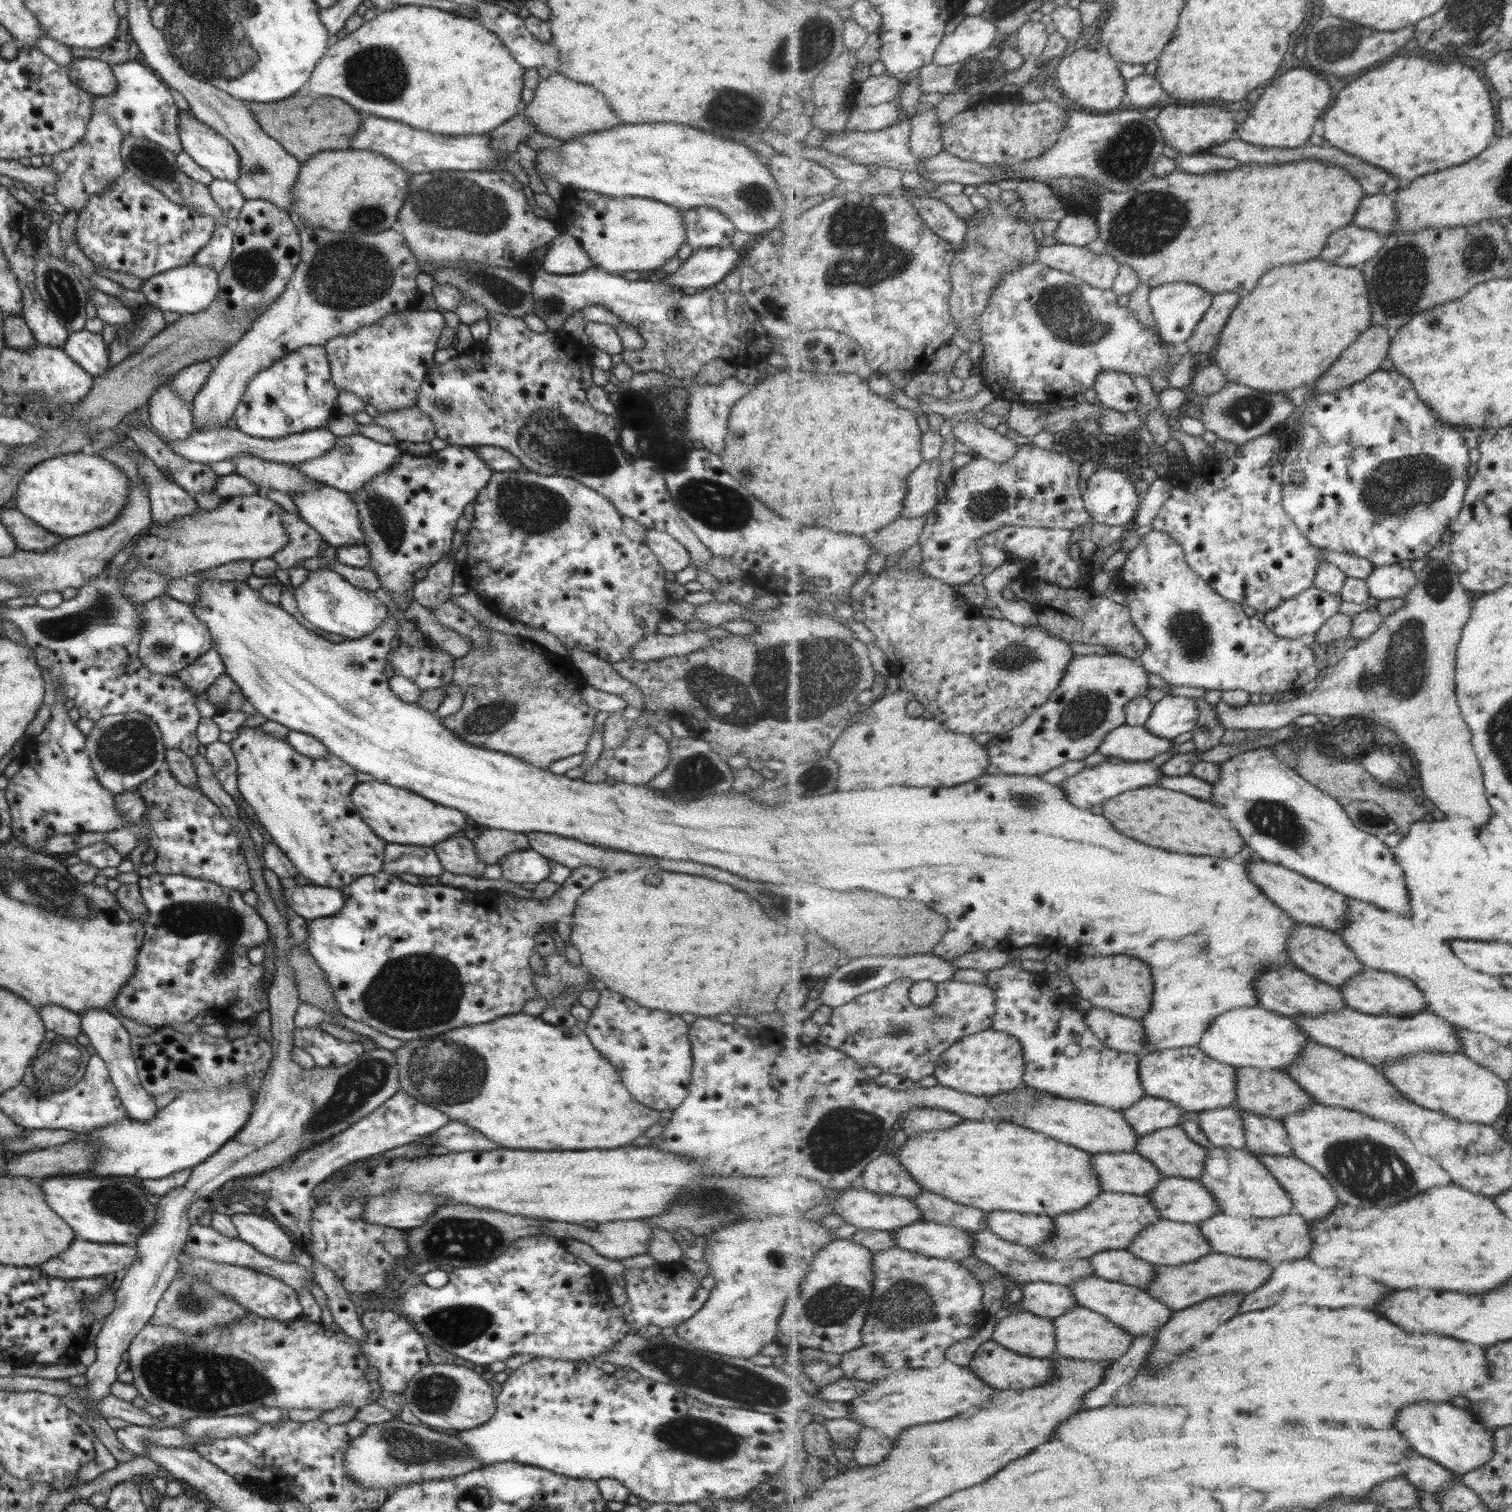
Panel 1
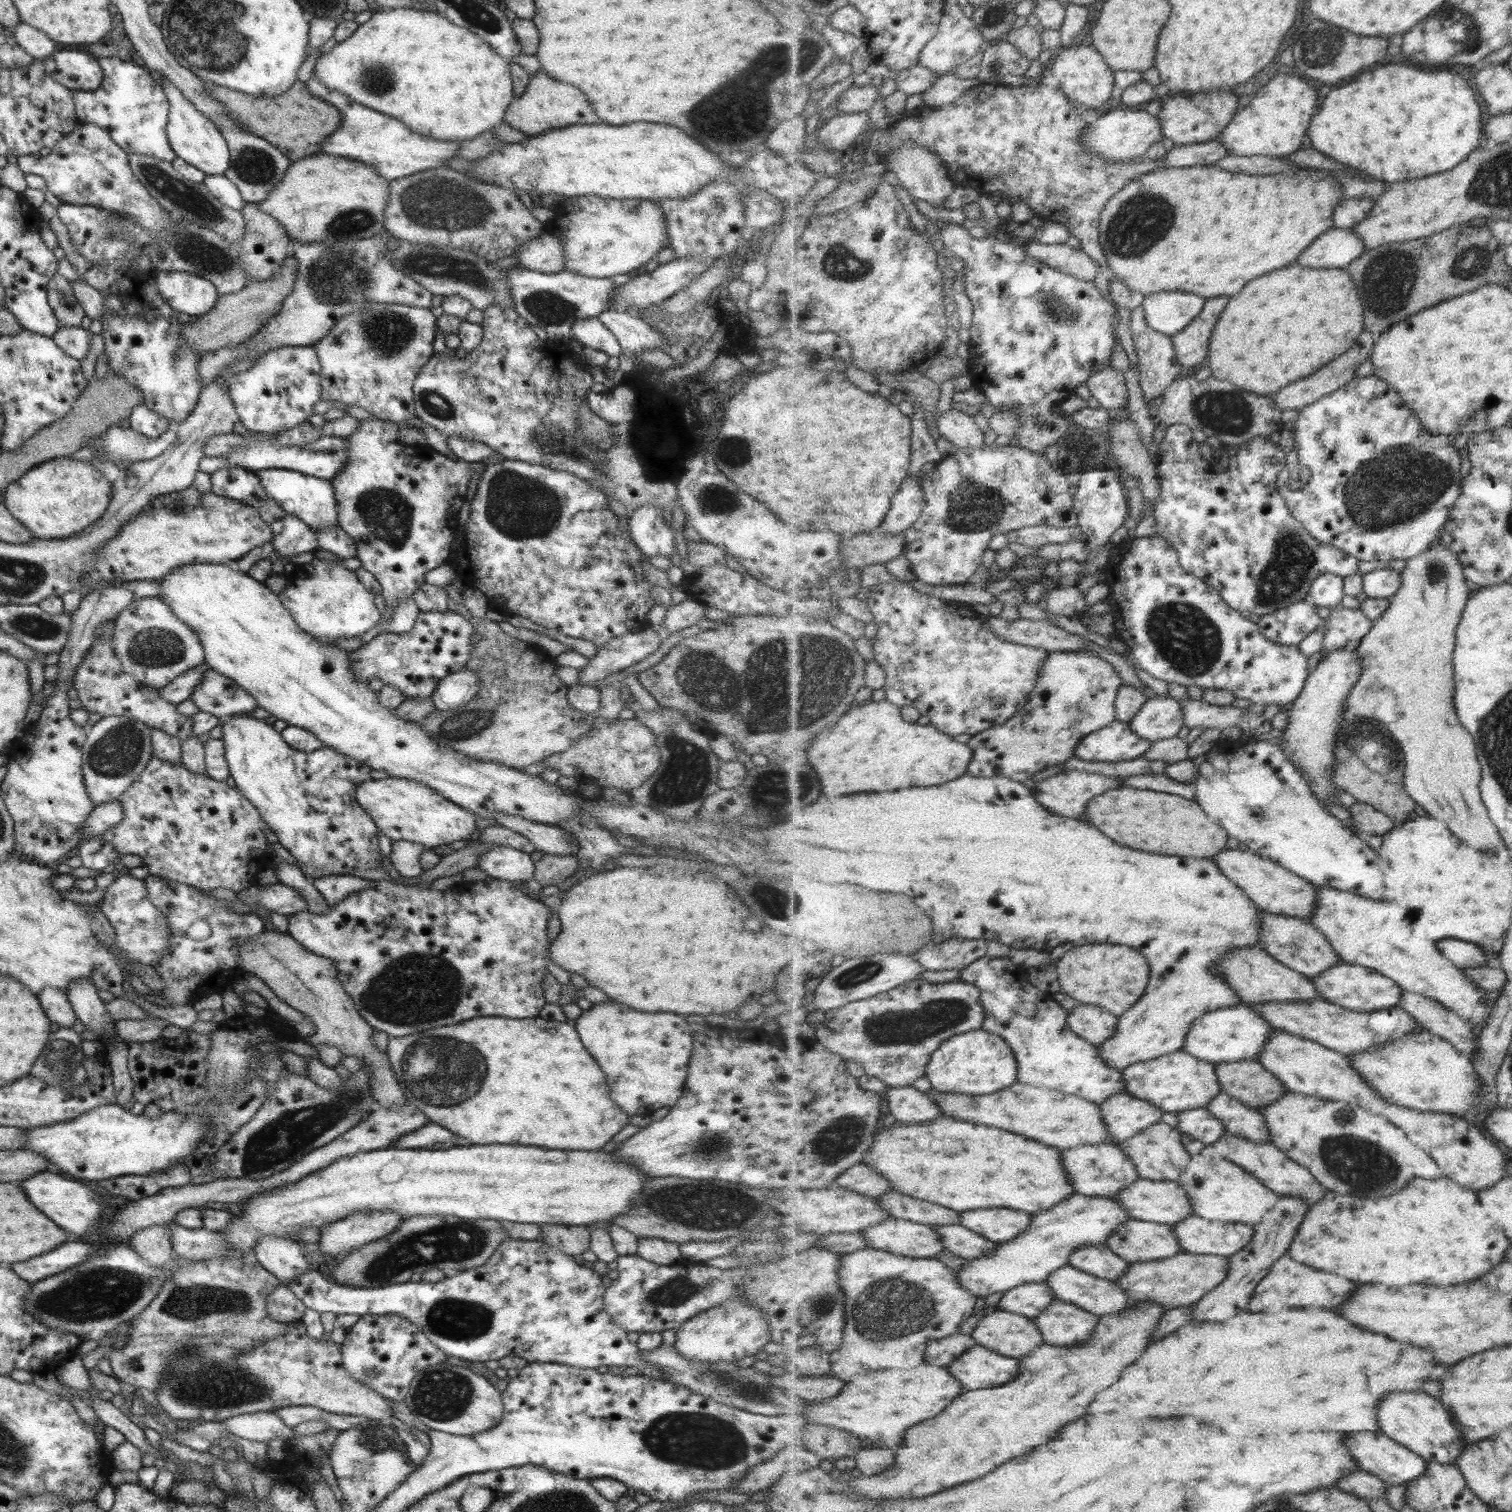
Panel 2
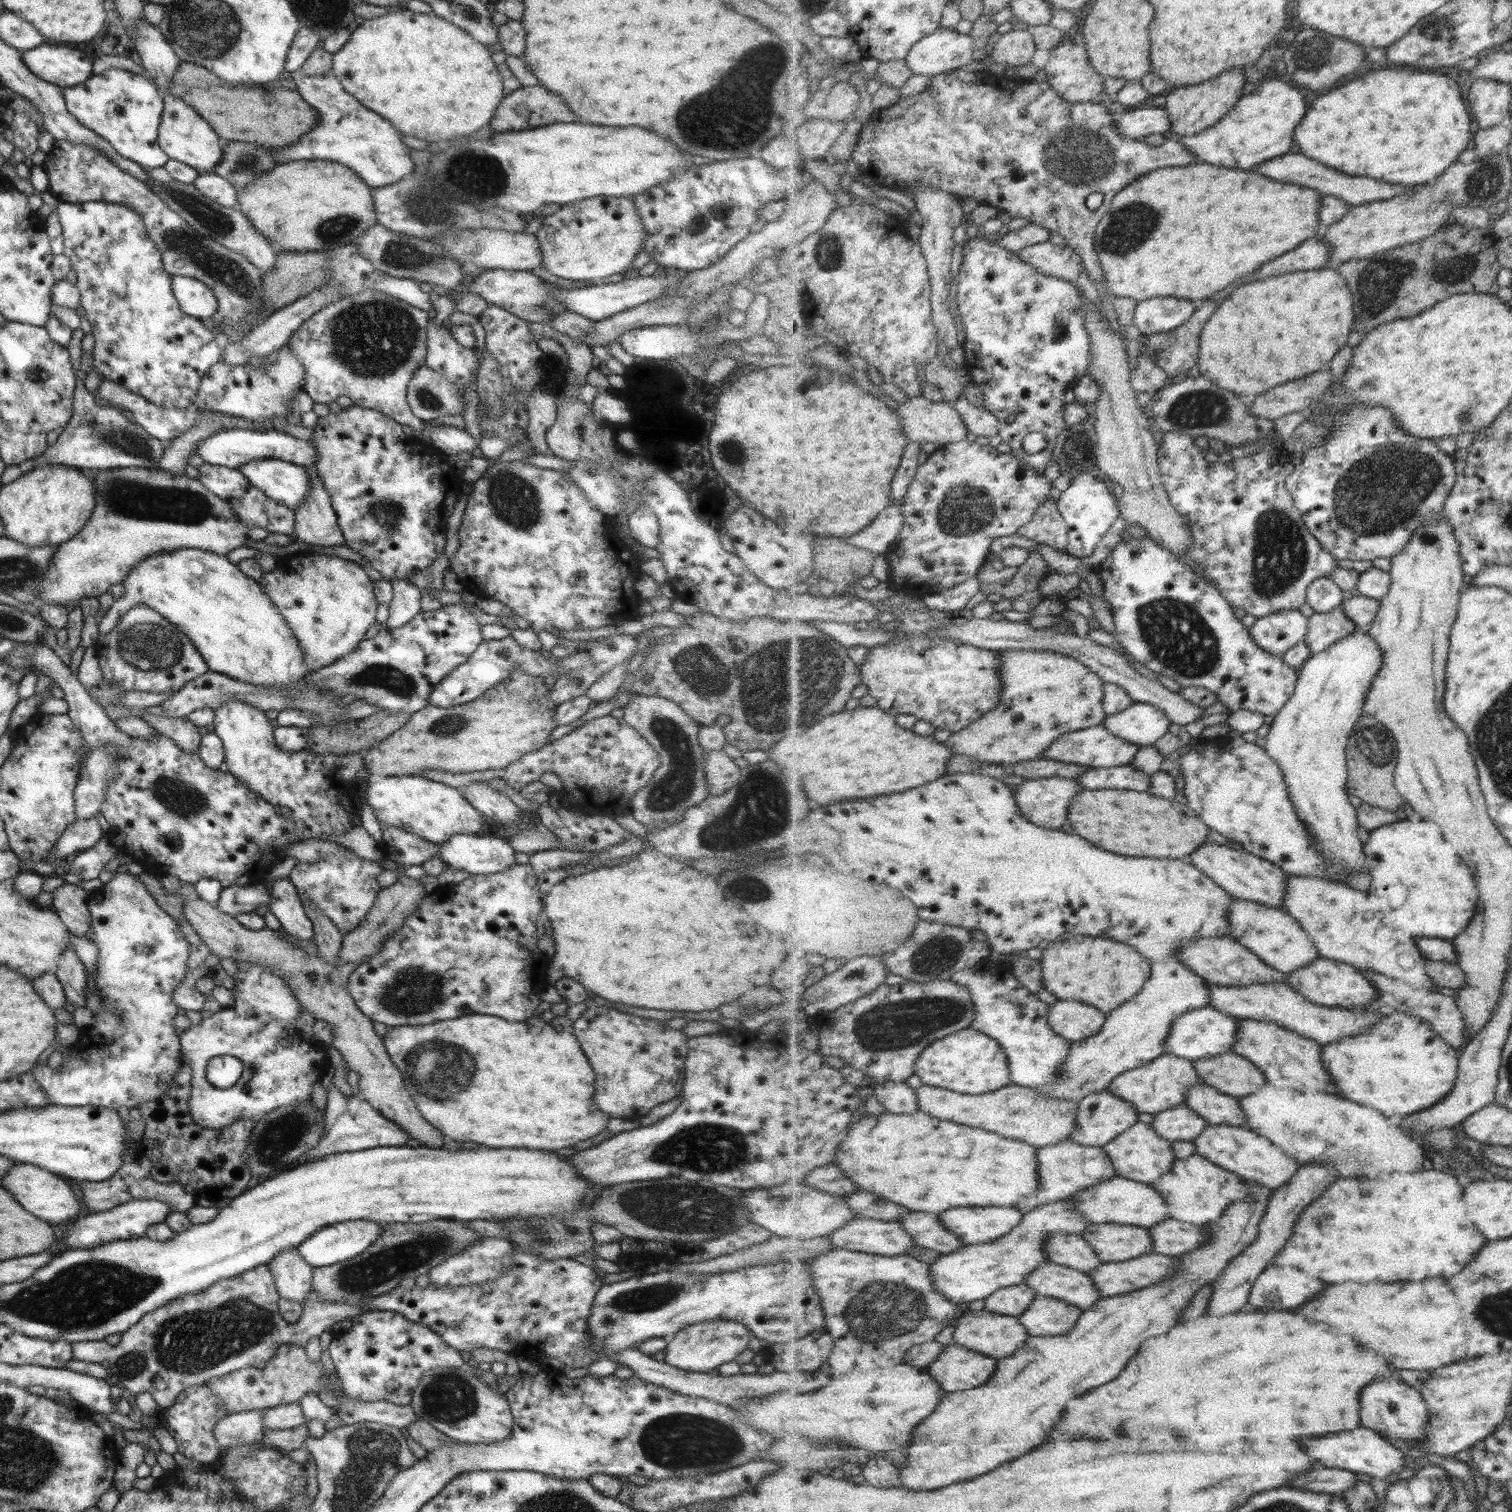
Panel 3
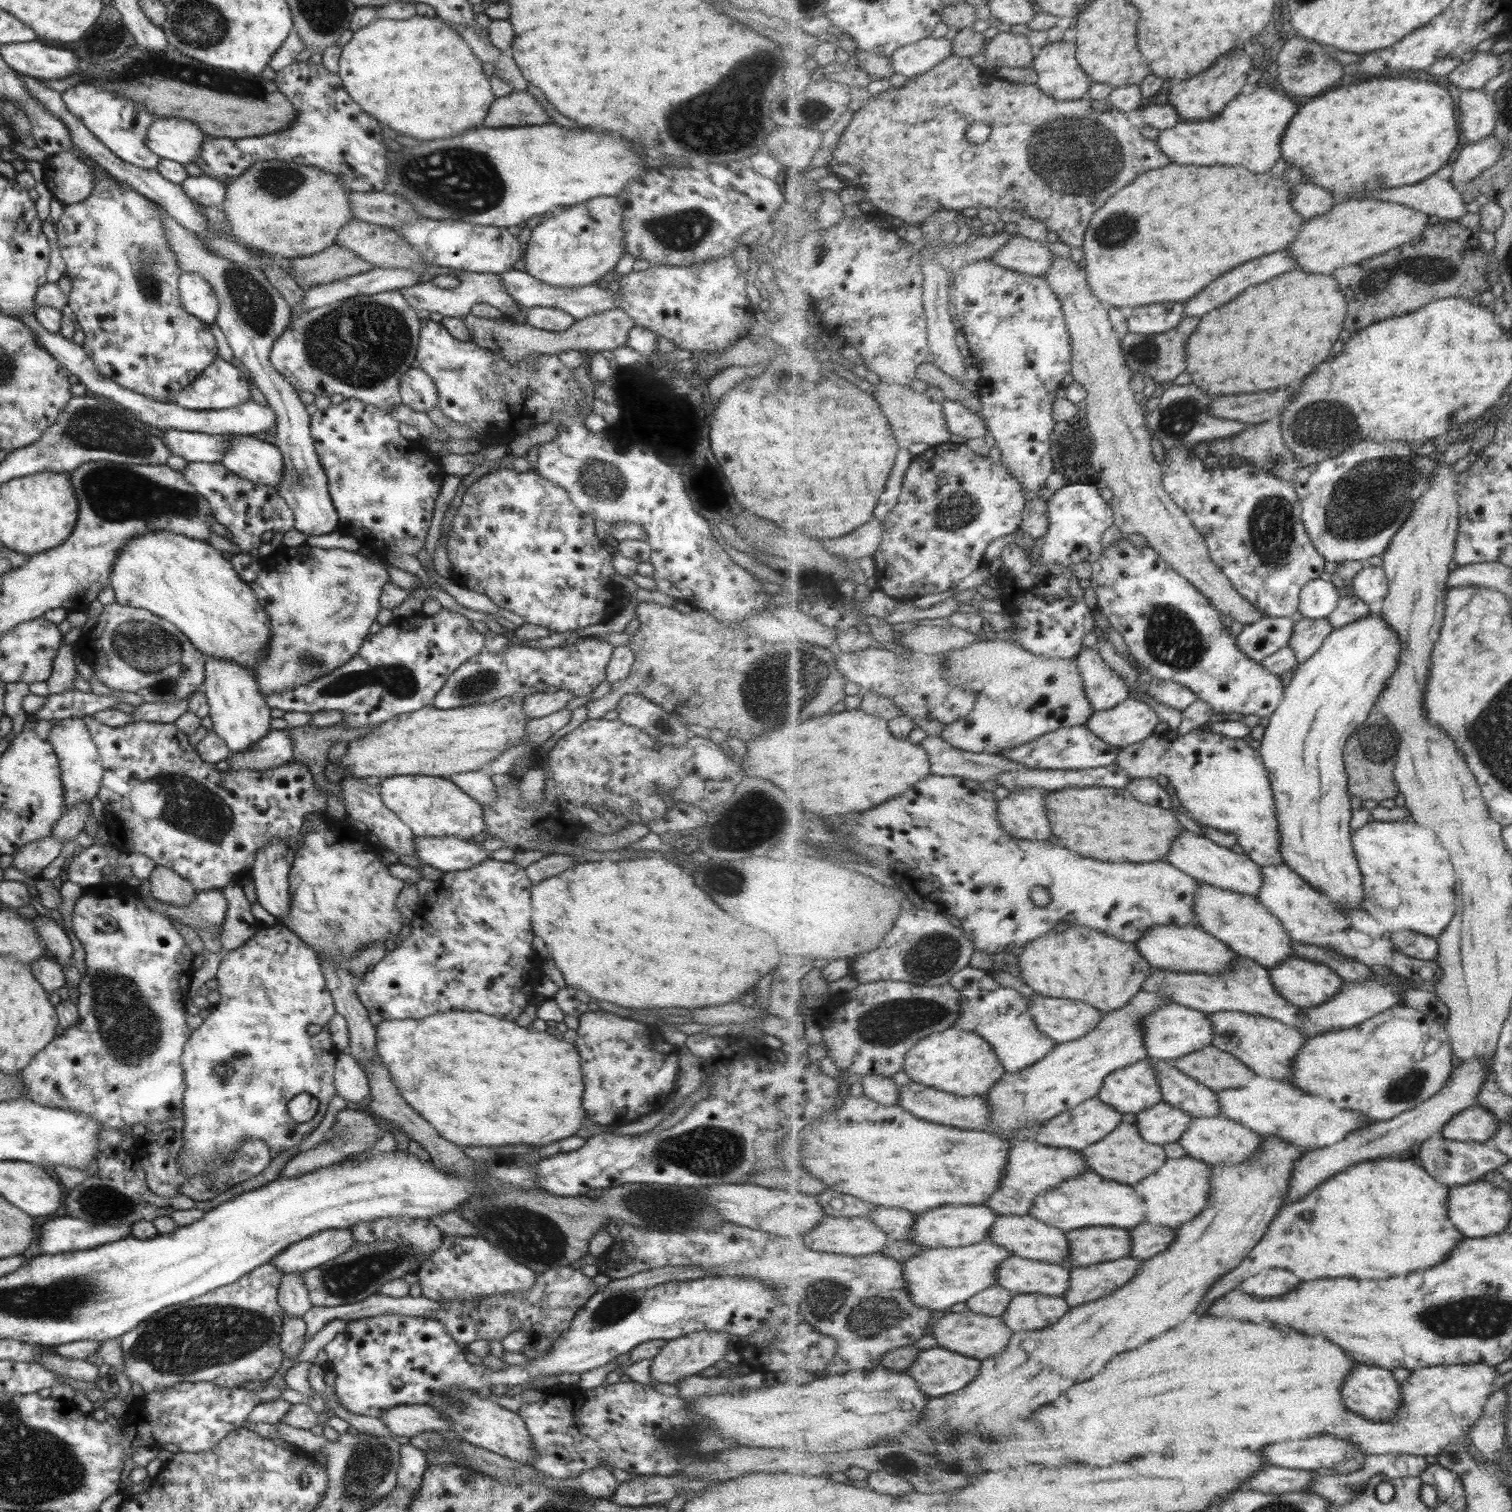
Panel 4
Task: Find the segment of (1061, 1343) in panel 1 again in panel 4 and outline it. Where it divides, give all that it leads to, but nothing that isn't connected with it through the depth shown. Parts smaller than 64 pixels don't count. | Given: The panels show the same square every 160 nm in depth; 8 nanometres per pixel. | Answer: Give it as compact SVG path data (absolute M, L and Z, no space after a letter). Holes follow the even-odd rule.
M1017 1292L1001 1317L1013 1332L1018 1333L1054 1325L1070 1308L1061 1295Z

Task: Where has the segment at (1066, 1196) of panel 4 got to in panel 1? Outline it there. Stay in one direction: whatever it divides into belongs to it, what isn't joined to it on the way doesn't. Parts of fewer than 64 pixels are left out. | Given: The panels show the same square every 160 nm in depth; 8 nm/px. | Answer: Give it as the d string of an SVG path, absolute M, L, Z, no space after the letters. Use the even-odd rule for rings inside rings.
M1165 1177L1147 1195L1165 1220L1200 1223L1221 1213L1215 1195L1197 1179Z

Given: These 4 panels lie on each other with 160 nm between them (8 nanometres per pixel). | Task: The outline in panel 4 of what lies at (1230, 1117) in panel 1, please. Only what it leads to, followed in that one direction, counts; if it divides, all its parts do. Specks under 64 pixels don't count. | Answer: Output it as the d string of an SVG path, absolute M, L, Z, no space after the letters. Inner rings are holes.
M1161 1101L1149 1110L1136 1115L1135 1124L1143 1139L1155 1145L1178 1142L1189 1130L1194 1117L1179 1107Z

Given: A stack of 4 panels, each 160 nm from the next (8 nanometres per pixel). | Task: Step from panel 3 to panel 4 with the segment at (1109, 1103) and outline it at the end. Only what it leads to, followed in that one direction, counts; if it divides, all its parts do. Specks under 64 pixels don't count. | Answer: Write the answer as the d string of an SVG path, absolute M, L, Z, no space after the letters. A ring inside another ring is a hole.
M1099 1096L1093 1097L1082 1102L1075 1109L1059 1114L1048 1121L1047 1126L1039 1132L1036 1142L1047 1147L1083 1151L1089 1146L1095 1145L1095 1142L1101 1142L1103 1138L1107 1138L1113 1133L1113 1130L1118 1129L1123 1124L1122 1115L1115 1107L1103 1102Z

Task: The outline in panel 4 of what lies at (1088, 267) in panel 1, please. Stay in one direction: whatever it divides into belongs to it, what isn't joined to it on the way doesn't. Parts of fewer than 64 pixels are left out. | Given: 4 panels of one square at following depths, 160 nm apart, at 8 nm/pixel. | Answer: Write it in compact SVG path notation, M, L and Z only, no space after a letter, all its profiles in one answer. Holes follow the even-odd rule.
M1017 234L991 259L1007 270L1040 276L1051 268L1055 257L1049 246Z

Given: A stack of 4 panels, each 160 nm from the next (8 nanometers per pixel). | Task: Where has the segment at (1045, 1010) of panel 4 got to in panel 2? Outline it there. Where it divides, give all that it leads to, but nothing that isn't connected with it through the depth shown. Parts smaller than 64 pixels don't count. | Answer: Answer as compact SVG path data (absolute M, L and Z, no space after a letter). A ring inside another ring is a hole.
M1082 1003L1069 1011L1068 1027L1087 1042L1100 1045L1114 1037L1119 1016L1097 1005Z

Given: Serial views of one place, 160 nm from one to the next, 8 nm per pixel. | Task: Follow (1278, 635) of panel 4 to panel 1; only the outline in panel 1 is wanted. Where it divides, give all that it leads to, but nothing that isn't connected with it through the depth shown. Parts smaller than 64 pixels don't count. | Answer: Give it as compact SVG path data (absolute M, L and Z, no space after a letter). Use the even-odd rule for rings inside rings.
M1316 586L1307 589L1298 594L1297 597L1283 602L1277 608L1270 610L1264 615L1266 625L1274 631L1275 634L1285 639L1312 639L1321 627L1339 612L1339 604L1343 600L1340 594L1331 594L1326 590L1321 590Z

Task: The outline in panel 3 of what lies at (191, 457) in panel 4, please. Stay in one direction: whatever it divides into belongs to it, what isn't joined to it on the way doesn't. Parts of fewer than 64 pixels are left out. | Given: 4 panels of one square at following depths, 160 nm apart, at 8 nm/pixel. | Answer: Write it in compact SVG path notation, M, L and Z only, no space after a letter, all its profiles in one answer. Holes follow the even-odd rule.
M269 426L252 427L250 429L231 428L217 432L217 434L211 434L211 436L205 437L196 444L195 454L200 456L204 463L213 466L224 466L228 469L236 469L243 463L262 458L278 458L305 468L311 463L314 464L316 459L312 442L292 438Z

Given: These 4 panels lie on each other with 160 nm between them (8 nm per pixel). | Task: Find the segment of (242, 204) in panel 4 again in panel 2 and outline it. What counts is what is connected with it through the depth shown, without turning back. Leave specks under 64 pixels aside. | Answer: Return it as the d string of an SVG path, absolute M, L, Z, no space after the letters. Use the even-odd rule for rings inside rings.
M313 154L291 161L283 178L269 190L263 201L256 203L259 211L279 223L293 242L335 242L341 240L363 240L383 231L383 210L389 200L389 183L363 163L327 154Z

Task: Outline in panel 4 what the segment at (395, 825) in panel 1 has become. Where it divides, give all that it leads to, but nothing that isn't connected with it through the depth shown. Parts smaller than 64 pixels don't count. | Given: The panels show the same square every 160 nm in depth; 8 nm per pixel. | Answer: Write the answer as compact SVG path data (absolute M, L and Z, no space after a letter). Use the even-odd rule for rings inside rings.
M422 775L391 776L381 779L377 787L383 804L408 826L412 836L431 838L454 836L461 840L469 840L485 832L483 806L457 788L450 779Z

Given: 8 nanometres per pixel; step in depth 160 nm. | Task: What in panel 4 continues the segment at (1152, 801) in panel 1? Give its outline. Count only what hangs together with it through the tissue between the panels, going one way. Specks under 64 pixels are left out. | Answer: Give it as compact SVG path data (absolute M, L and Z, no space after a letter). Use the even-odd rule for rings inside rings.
M1126 788L1061 789L1050 791L1046 798L1047 816L1051 821L1052 834L1061 840L1059 844L1087 858L1095 858L1103 862L1144 863L1166 860L1174 840L1185 830L1171 809L1139 802Z

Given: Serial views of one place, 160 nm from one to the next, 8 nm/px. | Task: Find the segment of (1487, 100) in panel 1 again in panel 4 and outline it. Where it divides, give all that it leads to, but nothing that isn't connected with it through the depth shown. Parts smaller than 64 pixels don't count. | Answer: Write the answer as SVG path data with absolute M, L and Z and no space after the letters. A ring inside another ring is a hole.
M1381 78L1381 80L1371 80L1371 82L1363 82L1363 84L1351 84L1347 88L1339 88L1333 90L1309 104L1305 104L1299 114L1295 114L1295 118L1291 120L1291 124L1287 127L1286 133L1282 138L1283 156L1282 159L1291 165L1301 169L1307 179L1311 183L1317 184L1327 191L1331 192L1336 198L1340 200L1352 198L1354 195L1362 197L1365 191L1381 190L1381 188L1398 188L1406 185L1415 185L1416 183L1423 182L1427 178L1439 172L1441 168L1449 164L1449 158L1453 154L1453 150L1459 146L1459 129L1457 114L1455 114L1455 107L1453 107L1453 98L1448 89L1443 88L1443 85L1437 83L1417 80L1411 78Z

